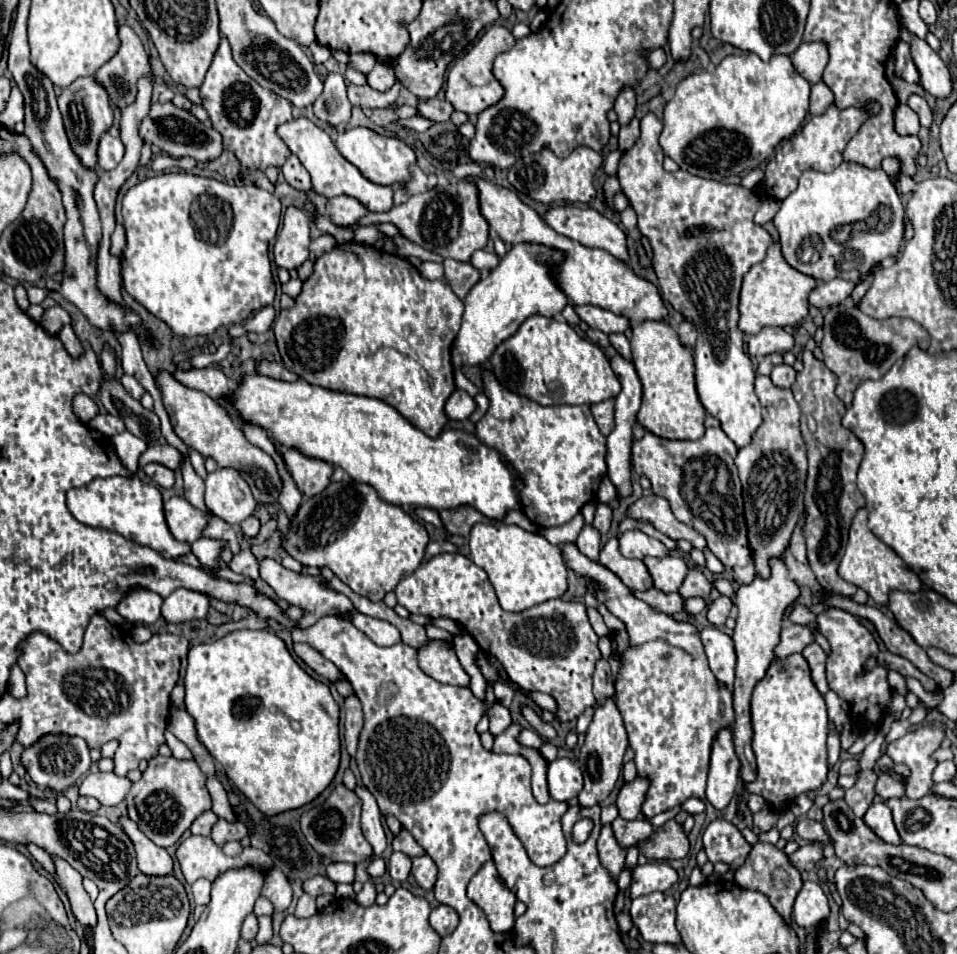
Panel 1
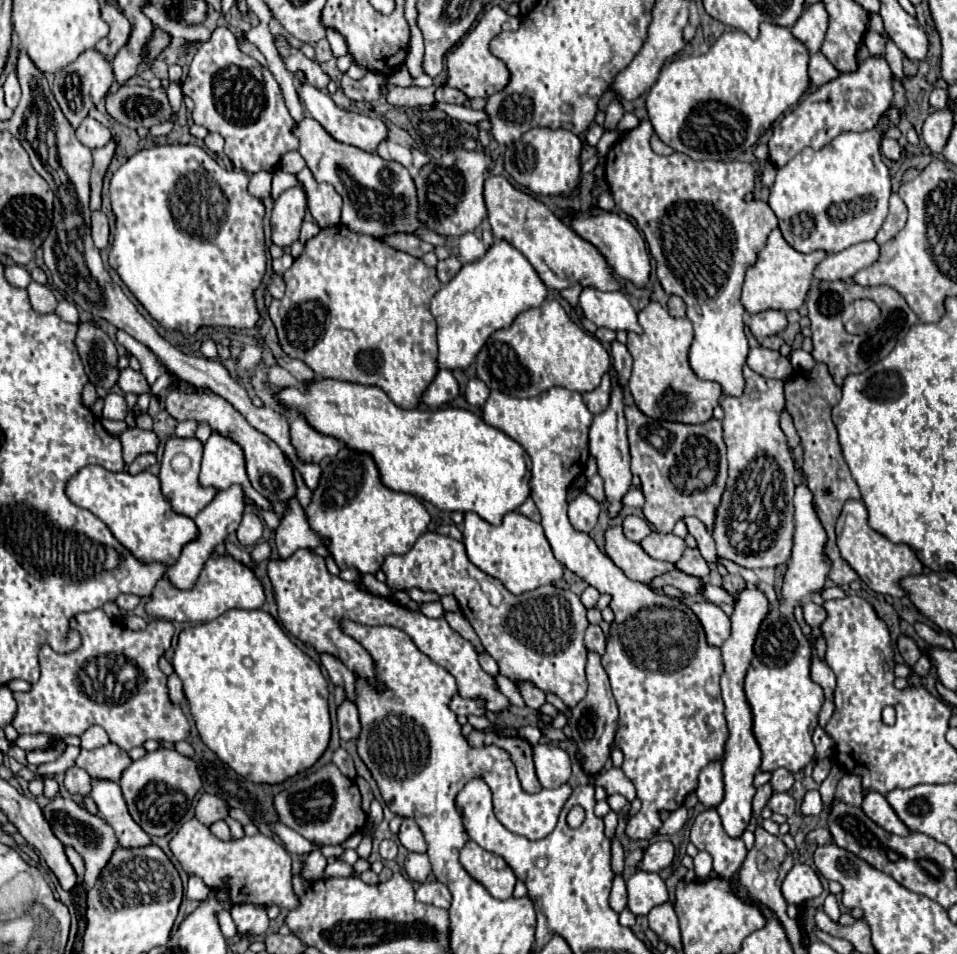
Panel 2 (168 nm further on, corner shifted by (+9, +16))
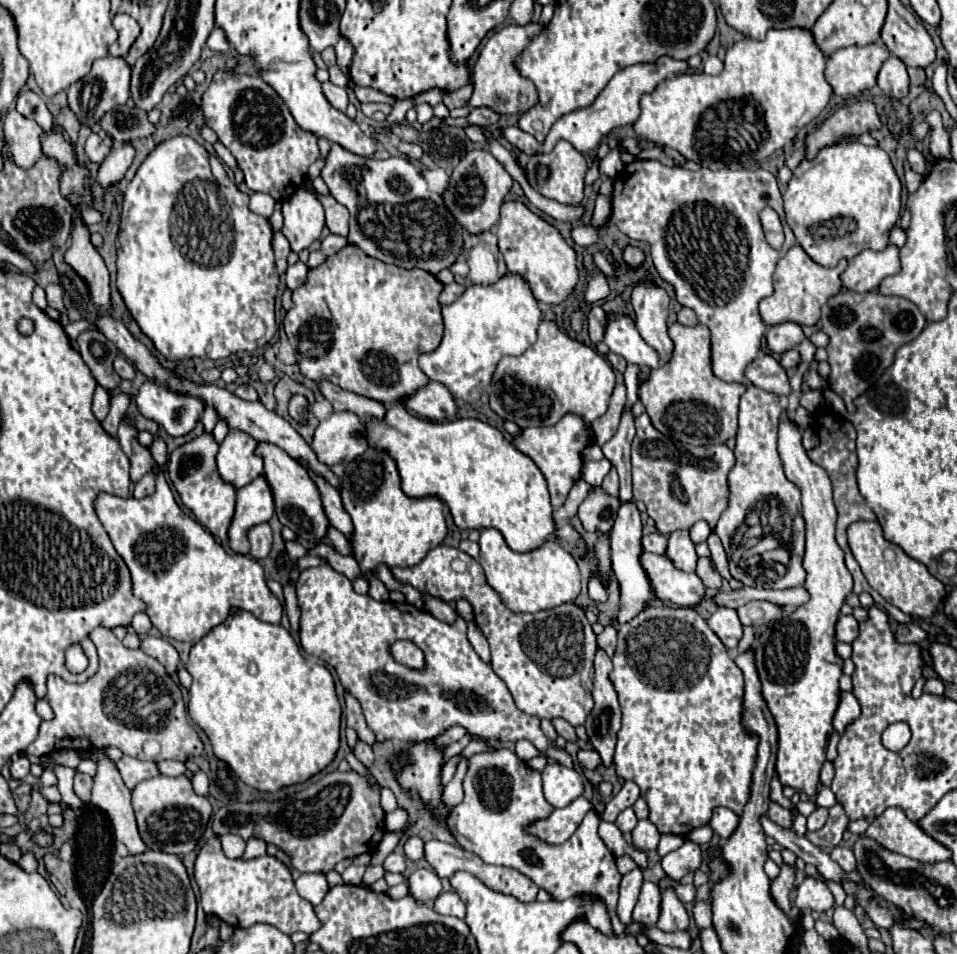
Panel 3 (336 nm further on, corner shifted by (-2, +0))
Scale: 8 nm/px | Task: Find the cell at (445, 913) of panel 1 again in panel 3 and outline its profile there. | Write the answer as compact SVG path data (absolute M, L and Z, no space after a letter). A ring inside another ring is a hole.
M445 892L439 894L433 910L439 914L449 914L449 916L457 916L457 918L465 918L465 904L461 902L461 898L455 892Z

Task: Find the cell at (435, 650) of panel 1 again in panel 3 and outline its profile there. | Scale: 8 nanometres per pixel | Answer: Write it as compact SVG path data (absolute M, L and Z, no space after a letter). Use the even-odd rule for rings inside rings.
M329 564L303 570L295 582L295 590L301 610L301 648L337 670L345 690L361 702L367 724L379 742L391 740L395 744L405 744L413 740L431 740L443 734L447 728L459 724L465 726L467 732L475 738L511 742L525 738L541 752L549 748L549 740L539 728L539 718L527 716L515 708L515 702L503 680L473 650L471 642L467 640L467 624L463 618L457 618L455 624L443 624L441 620L435 620L435 616L431 616L427 610L419 610L407 602L377 602L369 594L357 594L351 580L335 572ZM395 640L413 640L425 652L425 672L411 672L407 666L401 666L391 658L389 646Z

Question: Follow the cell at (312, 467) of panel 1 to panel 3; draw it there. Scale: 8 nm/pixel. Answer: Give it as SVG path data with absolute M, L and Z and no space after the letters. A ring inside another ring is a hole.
M335 412L327 420L319 422L311 442L317 460L327 466L335 466L361 456L367 450L367 442L357 438L361 428L363 422L351 412Z

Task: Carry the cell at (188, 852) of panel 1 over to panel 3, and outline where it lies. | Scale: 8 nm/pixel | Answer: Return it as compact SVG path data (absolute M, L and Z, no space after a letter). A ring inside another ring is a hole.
M213 836L201 846L195 858L193 876L203 896L201 898L203 910L207 914L221 918L233 928L249 928L259 922L271 924L285 934L291 932L311 934L321 928L321 922L313 912L313 906L297 894L289 868L275 856L265 854L253 860L243 858L229 860L221 850L219 838Z

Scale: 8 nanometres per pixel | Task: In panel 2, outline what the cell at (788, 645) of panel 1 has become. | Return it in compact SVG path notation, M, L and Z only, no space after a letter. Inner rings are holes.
M814 602L804 604L802 610L804 610L804 620L806 620L812 628L820 626L820 624L826 620L826 612L824 612L824 608L818 606L818 604L814 604Z

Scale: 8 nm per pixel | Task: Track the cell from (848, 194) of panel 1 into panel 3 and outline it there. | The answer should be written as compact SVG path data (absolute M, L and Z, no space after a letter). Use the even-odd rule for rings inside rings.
M843 142L843 144L833 144L833 146L827 146L823 148L815 160L803 160L795 170L793 170L793 178L791 182L787 184L787 190L783 194L783 202L785 202L785 218L787 218L787 224L791 226L799 246L809 254L811 260L815 260L817 264L825 266L825 268L833 268L837 266L839 260L851 260L855 258L859 252L871 248L871 250L885 250L887 244L889 244L889 232L891 228L895 226L895 222L899 220L899 210L901 210L901 182L893 170L893 164L891 164L891 158L887 156L887 152L883 152L879 146L865 146L861 142Z

